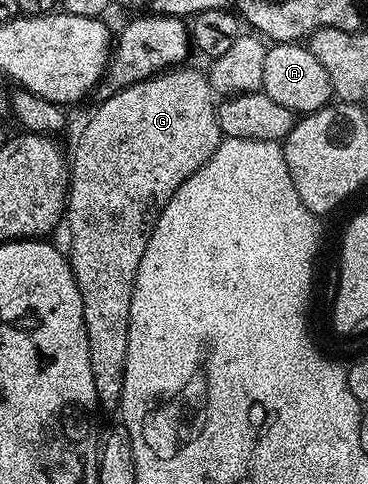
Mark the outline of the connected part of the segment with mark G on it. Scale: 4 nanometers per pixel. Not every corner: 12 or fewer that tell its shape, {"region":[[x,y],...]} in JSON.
{"region":[[190,64],[97,103],[69,163],[92,378],[119,409],[170,197],[224,137]]}

